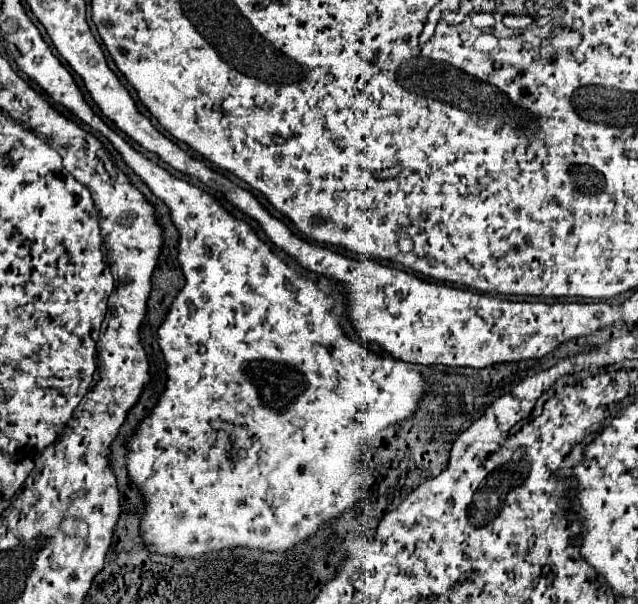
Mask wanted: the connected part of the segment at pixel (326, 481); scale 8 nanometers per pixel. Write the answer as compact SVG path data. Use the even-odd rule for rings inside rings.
M34 26L34 34L32 34L32 32L30 32L30 34L28 34L28 38L26 38L26 40L18 40L18 44L20 44L20 46L18 46L18 52L20 52L20 56L18 56L18 58L16 58L16 64L18 64L18 68L20 68L20 70L22 70L22 72L24 72L24 74L26 74L26 76L28 76L28 78L30 78L30 80L34 80L34 82L36 82L36 84L38 84L38 86L40 86L40 88L42 88L42 90L44 90L44 92L46 92L46 94L48 94L48 96L50 96L50 98L52 98L52 100L54 100L54 102L58 102L58 104L62 104L62 106L64 106L64 108L68 108L68 110L70 110L70 112L72 112L72 114L74 114L74 116L78 116L78 118L80 118L80 120L82 120L82 122L86 122L86 124L88 124L88 126L92 126L92 128L94 128L94 130L98 130L98 132L100 132L100 134L102 134L102 136L104 136L104 138L106 138L106 140L108 140L108 142L110 142L110 144L112 144L112 146L114 146L114 148L116 148L116 150L118 150L118 152L120 152L120 156L122 156L122 158L124 158L124 162L126 162L126 164L128 164L128 166L130 166L130 168L132 168L132 170L134 170L134 172L136 172L136 174L138 174L138 176L140 176L140 178L142 178L142 182L144 182L144 184L146 184L146 186L148 186L148 188L150 188L150 190L152 190L152 192L154 192L154 194L156 194L156 196L158 196L158 198L160 198L160 200L162 200L162 202L166 202L166 206L168 206L168 208L170 208L170 218L172 218L172 222L174 222L174 226L176 226L176 230L178 230L178 262L180 262L180 268L182 268L182 272L184 272L184 278L186 278L186 284L184 284L184 288L182 288L182 290L180 290L180 292L178 292L178 296L176 296L176 298L174 298L174 302L172 302L172 306L170 306L170 310L168 310L168 312L166 312L166 318L164 318L164 320L162 320L162 324L160 324L160 328L158 328L158 344L160 344L160 350L162 350L162 354L164 354L164 362L166 362L166 376L168 376L168 380L166 380L166 386L164 386L164 392L162 392L162 394L160 394L160 402L156 402L156 406L154 406L154 408L152 408L152 412L150 412L150 416L146 416L146 418L144 418L144 420L142 420L142 422L138 422L138 426L136 426L136 430L134 430L134 434L132 434L132 436L128 436L128 440L126 440L126 470L128 470L128 478L130 478L130 482L132 482L132 484L134 484L134 486L136 486L136 490L138 490L138 492L140 492L140 496L142 496L142 502L144 502L144 512L142 512L142 516L140 516L140 526L138 526L138 528L140 528L140 538L142 538L142 544L144 544L144 546L146 546L146 548L148 548L148 550L150 550L150 552L152 552L152 554L160 554L160 556L170 556L170 558L202 558L202 556L204 556L204 554L210 554L210 552L212 552L212 550L228 550L228 548L250 548L250 550L268 550L268 552L278 552L278 554L284 554L284 552L288 552L288 550L294 550L294 548L296 548L296 546L300 546L300 544L304 544L304 542L306 542L306 540L308 540L308 538L310 538L310 536L312 536L312 534L316 534L316 530L320 530L320 528L322 528L322 526L324 526L324 524L328 524L328 522L332 522L332 520L336 520L336 518L340 518L340 516L342 516L342 514L346 514L346 512L348 512L348 510L352 510L352 508L354 508L354 506L356 506L356 504L358 504L358 502L360 502L360 500L364 500L364 498L368 498L368 496L370 496L370 490L372 490L372 486L374 486L374 482L376 482L376 476L374 476L374 474L372 474L372 472L370 472L370 470L368 470L368 468L366 468L366 444L368 444L368 440L370 440L370 438L372 438L372 436L376 436L376 434L378 434L378 432L382 432L382 430L384 430L384 428L388 428L388 426L390 426L390 424L396 424L396 422L402 422L402 420L408 420L408 418L412 418L412 416L414 416L414 414L416 414L416 410L418 410L418 408L420 408L420 402L422 402L422 398L424 398L424 396L426 396L426 392L428 392L428 388L430 388L430 386L428 386L428 382L426 382L426 378L424 378L424 374L422 374L422 372L418 372L418 370L414 370L414 368L410 368L410 366L408 366L408 364L402 364L402 362L400 362L400 360L394 360L394 358L384 358L384 356L382 356L382 354L378 354L378 352L374 352L374 350L368 350L368 348L366 348L366 346L364 346L364 344L360 344L360 342L354 342L354 340L350 340L350 338L348 338L348 336L346 336L346 332L344 332L344 328L342 328L342 324L340 324L340 318L342 318L342 310L344 310L344 306L340 306L340 304L338 304L338 302L336 302L336 294L334 294L334 286L332 286L332 284L330 284L330 282L328 282L328 280L324 280L324 282L320 282L320 280L310 280L310 278L304 278L304 276L302 276L302 274L298 274L298 272L296 272L296 270L294 270L294 268L290 268L290 266L288 266L288 264L286 264L286 262L284 262L284 260L282 260L282 258L280 258L280 256L278 256L278 254L274 254L274 252L272 252L272 250L270 250L270 246L268 246L268 244L264 244L264 242L262 242L262 240L260 240L260 238L258 238L258 234L256 234L256 232L254 232L254 228L252 228L252 226L250 226L250 224L248 224L248 222L244 222L244 220L238 220L238 218L236 218L236 216L232 216L232 214L230 214L230 212L228 212L228 210L226 210L226 208L224 208L224 206L222 206L222 202L220 202L220 200L217 200L217 199L216 199L216 198L214 198L214 196L212 196L212 195L210 195L210 194L209 194L209 193L206 193L206 192L205 192L205 191L202 191L202 190L200 190L200 188L198 188L198 186L194 186L194 184L190 184L190 182L186 182L186 180L182 180L182 178L176 178L176 176L172 176L172 174L170 174L170 172L168 172L168 170L164 170L164 168L162 168L162 166L158 166L158 164L154 164L154 162L152 162L152 160L148 160L148 158L146 158L146 156L144 156L144 154L140 154L140 152L138 152L138 150L134 150L134 148L132 148L132 146L130 146L130 144L128 144L128 142L126 142L126 140L124 140L124 138L122 138L122 136L120 136L120 134L116 134L116 132L114 132L114 130L112 130L112 128L108 128L108 126L106 126L106 124L104 124L104 120L102 120L102 118L100 118L100 116L96 116L96 114L94 114L94 112L92 112L92 108L90 108L90 106L88 106L88 104L86 104L86 100L84 100L84 96L82 96L82 92L80 92L80 88L78 88L78 86L76 86L76 82L74 82L74 78L72 78L72 74L70 74L70 72L68 72L68 70L66 70L66 68L64 68L64 66L62 66L62 62L60 62L60 60L58 60L58 58L56 58L56 56L54 56L54 54L52 54L52 50L50 50L50 46L48 46L48 44L46 44L46 42L44 42L44 38L42 38L42 36L40 36L40 30L38 30L38 28L36 28L36 26ZM212 427L215 427L215 428L218 428L218 429L221 429L221 430L227 430L227 431L229 431L229 434L230 434L230 442L231 442L231 444L232 444L232 446L233 446L233 447L234 447L234 448L233 448L233 450L232 450L232 446L230 446L230 442L228 442L228 436L226 436L226 432L216 432L216 430L212 430Z

